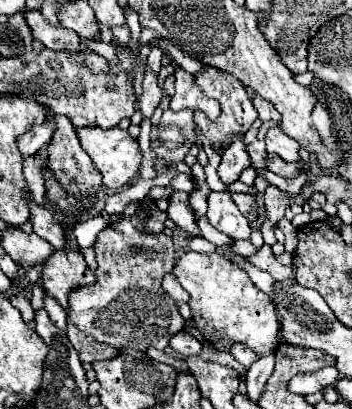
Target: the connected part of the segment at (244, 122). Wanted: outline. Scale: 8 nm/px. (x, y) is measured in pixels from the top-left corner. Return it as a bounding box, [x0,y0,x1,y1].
[194,66,258,146]

